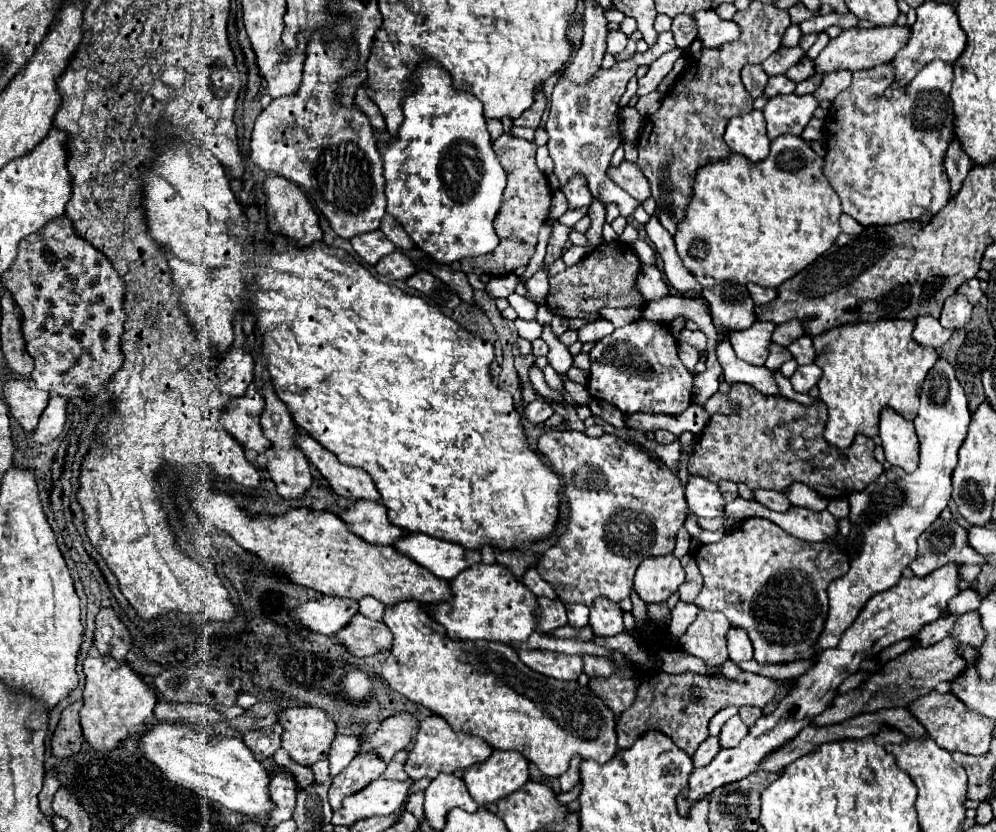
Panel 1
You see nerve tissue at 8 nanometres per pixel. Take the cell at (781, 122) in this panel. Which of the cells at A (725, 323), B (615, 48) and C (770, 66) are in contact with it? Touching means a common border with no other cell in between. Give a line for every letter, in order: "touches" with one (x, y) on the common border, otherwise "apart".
A: apart
B: apart
C: apart

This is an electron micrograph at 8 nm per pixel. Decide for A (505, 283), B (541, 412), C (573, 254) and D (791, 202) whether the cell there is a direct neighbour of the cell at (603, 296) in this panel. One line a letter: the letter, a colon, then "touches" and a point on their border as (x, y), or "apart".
A: apart
B: apart
C: touches (579, 260)
D: apart

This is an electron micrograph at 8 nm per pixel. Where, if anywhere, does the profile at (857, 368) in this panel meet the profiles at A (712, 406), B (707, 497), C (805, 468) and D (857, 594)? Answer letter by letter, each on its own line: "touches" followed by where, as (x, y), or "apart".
A: apart
B: apart
C: touches (825, 428)
D: touches (922, 385)

